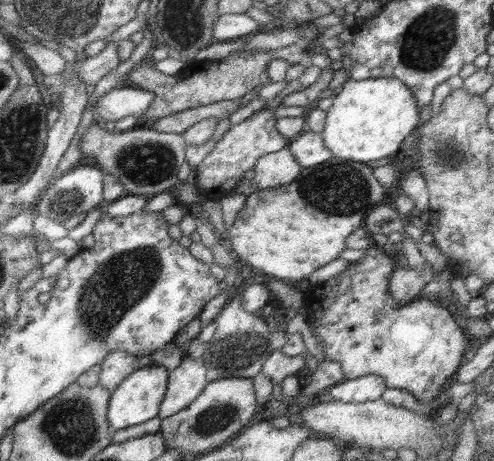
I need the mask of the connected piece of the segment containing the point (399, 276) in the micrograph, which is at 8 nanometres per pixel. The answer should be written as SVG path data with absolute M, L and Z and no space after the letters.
M426 262L420 270L398 268L392 271L388 279L390 296L394 302L406 303L420 296L426 283L432 280L436 271Z

